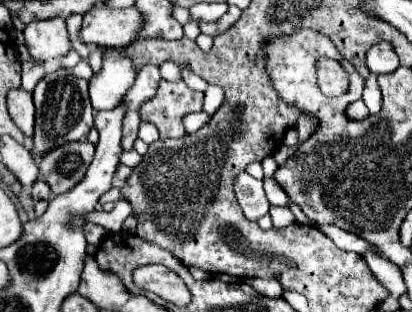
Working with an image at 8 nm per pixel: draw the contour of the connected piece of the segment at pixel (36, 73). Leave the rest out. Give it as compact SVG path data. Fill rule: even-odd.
M27 60L27 62L23 62L21 64L21 84L25 86L25 90L27 92L33 92L33 88L35 88L35 84L45 76L45 68L43 68L43 62L41 60Z

